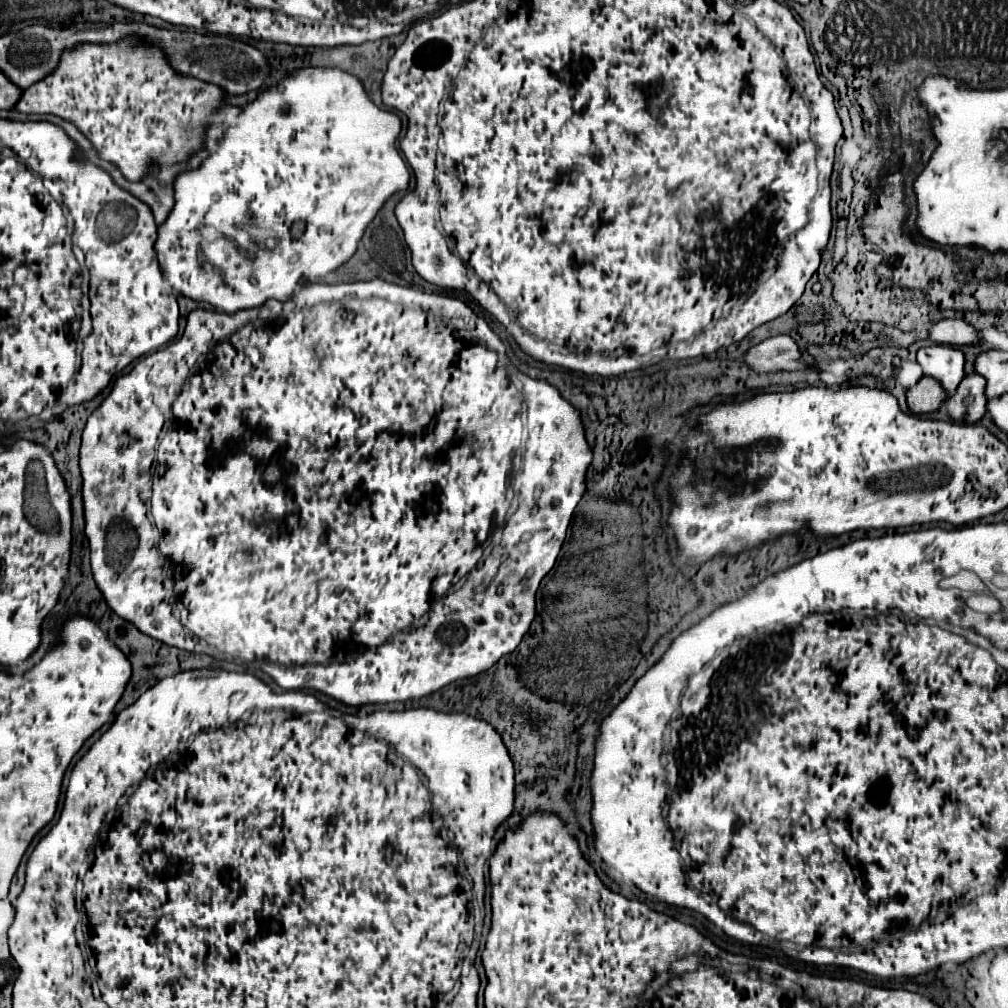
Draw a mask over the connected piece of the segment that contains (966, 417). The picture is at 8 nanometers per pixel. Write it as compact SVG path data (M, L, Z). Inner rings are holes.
M967 375L957 393L951 395L945 403L951 419L957 423L979 423L987 415L987 397L985 397L985 379L981 375Z

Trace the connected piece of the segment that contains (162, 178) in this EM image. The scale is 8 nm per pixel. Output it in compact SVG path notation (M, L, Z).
M187 165L165 167L155 179L143 179L139 183L129 183L125 181L125 177L119 173L117 167L107 167L107 173L113 177L113 181L121 189L129 191L139 201L151 207L157 225L165 223L169 211L173 209L173 179L179 175L179 171L189 171L189 167Z

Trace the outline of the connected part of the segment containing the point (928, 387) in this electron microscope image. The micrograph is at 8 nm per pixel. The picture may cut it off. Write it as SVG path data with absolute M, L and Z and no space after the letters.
M923 377L913 389L907 391L907 405L915 415L935 413L947 399L945 389L931 377Z

